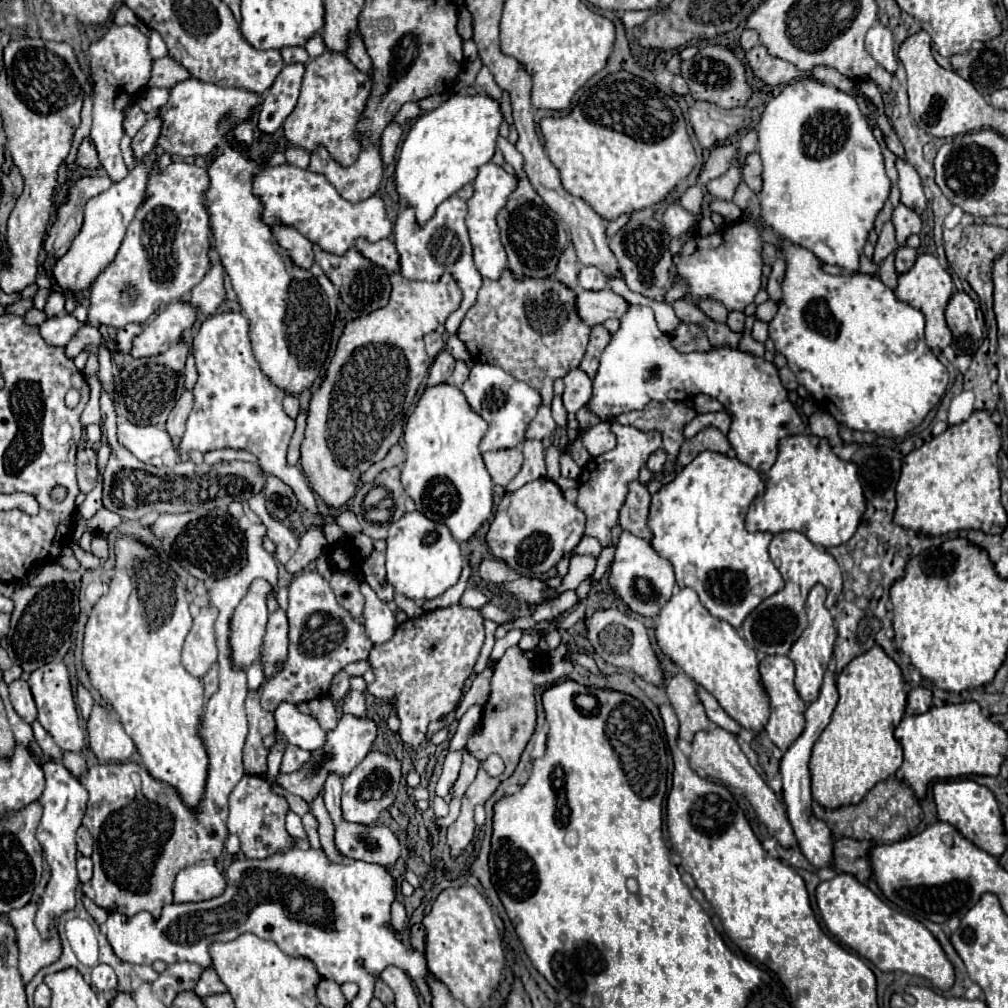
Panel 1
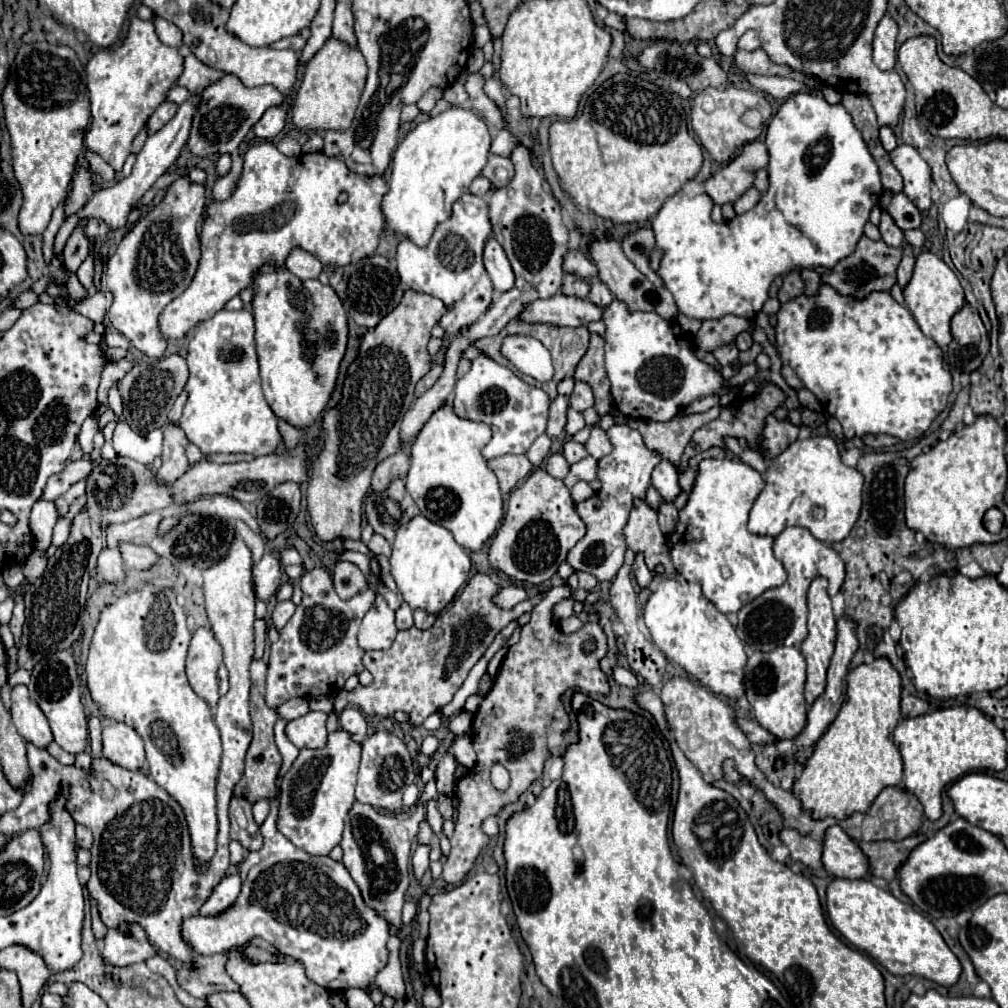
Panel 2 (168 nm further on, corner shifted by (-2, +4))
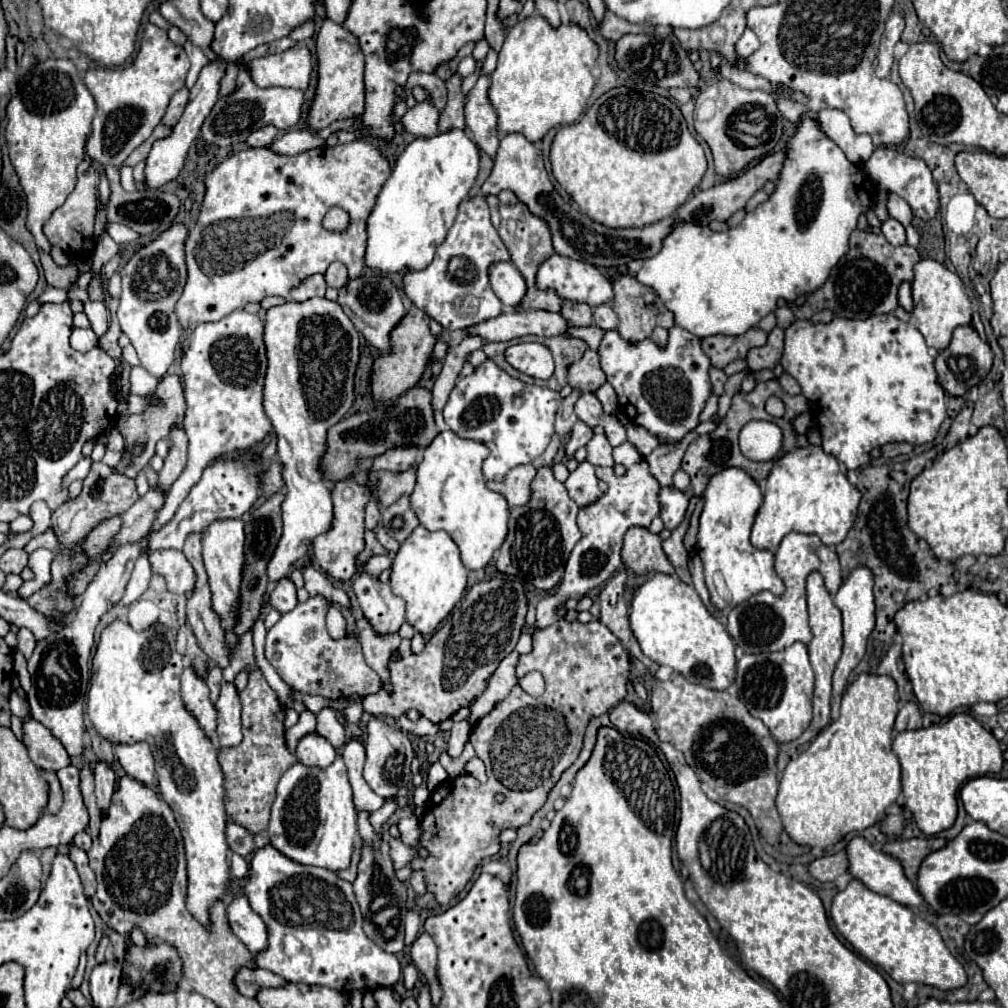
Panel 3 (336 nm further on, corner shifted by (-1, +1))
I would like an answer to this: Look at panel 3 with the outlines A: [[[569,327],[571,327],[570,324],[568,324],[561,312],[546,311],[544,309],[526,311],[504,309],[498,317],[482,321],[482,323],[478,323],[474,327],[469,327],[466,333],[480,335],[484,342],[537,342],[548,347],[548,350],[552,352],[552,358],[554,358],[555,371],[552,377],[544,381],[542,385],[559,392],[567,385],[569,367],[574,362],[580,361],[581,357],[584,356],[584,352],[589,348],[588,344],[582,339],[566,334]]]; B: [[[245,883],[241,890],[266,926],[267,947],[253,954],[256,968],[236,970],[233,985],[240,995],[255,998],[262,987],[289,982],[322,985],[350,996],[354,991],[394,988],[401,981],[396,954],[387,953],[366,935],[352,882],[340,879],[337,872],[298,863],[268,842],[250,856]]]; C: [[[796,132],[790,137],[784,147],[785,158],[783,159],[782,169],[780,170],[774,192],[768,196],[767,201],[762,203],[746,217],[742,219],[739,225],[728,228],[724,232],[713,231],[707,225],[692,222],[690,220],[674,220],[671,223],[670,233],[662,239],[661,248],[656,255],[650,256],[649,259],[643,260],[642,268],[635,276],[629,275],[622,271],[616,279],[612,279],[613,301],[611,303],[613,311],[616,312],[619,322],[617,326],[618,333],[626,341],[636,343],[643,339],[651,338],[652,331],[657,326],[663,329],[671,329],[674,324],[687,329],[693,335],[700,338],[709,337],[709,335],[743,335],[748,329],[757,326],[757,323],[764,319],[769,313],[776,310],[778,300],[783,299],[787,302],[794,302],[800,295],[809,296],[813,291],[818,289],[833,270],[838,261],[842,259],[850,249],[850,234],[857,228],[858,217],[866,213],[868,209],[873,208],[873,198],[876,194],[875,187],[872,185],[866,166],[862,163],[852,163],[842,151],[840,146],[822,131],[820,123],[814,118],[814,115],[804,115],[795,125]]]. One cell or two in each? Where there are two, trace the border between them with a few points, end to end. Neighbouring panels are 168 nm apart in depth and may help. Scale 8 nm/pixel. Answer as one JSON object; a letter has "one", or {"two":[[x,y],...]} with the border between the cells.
{"A":{"two":[[565,334],[554,336],[525,334],[518,340]]},"B":{"two":[[256,968],[266,968],[282,976],[287,981]]},"C":{"two":[[635,275],[657,294],[673,315],[675,323]]}}

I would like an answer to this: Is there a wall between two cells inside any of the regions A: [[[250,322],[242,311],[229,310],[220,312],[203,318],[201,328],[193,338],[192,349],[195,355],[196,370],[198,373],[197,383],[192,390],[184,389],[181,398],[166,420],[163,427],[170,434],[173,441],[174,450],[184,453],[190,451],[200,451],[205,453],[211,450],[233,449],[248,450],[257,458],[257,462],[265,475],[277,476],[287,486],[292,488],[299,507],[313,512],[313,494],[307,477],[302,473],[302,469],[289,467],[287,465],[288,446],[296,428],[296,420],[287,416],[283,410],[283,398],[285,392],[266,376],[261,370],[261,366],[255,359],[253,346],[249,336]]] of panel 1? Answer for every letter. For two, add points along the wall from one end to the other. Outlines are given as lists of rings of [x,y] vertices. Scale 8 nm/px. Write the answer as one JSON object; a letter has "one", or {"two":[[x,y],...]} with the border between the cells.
{"A":{"two":[[192,389],[192,407],[185,420],[185,427],[180,435],[177,450]]}}

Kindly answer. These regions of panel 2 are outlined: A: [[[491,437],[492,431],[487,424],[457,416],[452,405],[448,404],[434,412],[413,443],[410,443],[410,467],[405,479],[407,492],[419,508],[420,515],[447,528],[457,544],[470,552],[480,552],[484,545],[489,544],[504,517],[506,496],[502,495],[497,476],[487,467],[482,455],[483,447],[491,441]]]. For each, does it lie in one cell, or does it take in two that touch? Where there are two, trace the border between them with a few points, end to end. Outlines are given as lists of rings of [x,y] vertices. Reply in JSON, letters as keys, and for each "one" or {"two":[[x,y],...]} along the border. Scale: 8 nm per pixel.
{"A":"one"}

